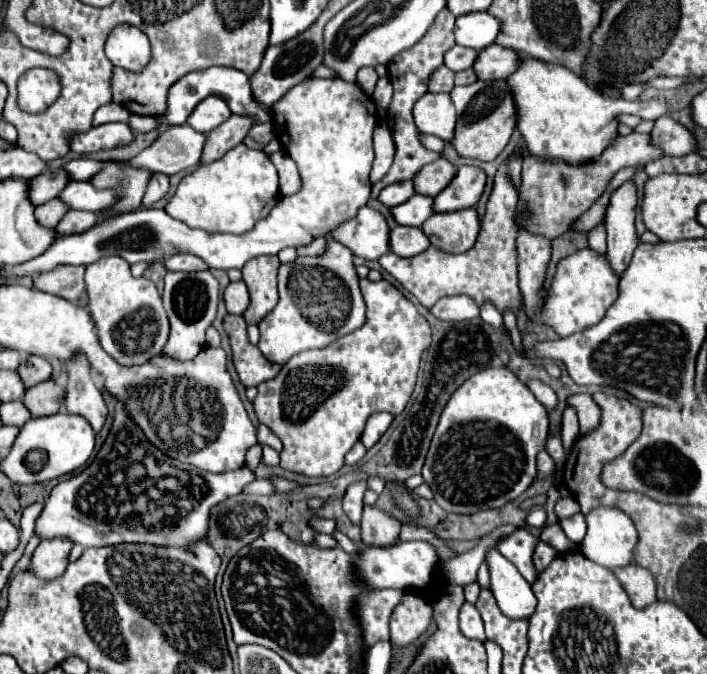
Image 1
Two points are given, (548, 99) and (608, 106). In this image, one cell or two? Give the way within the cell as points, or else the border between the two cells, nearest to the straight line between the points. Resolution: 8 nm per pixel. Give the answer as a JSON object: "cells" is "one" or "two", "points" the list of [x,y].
{"cells":"one","points":[[580,107]]}

